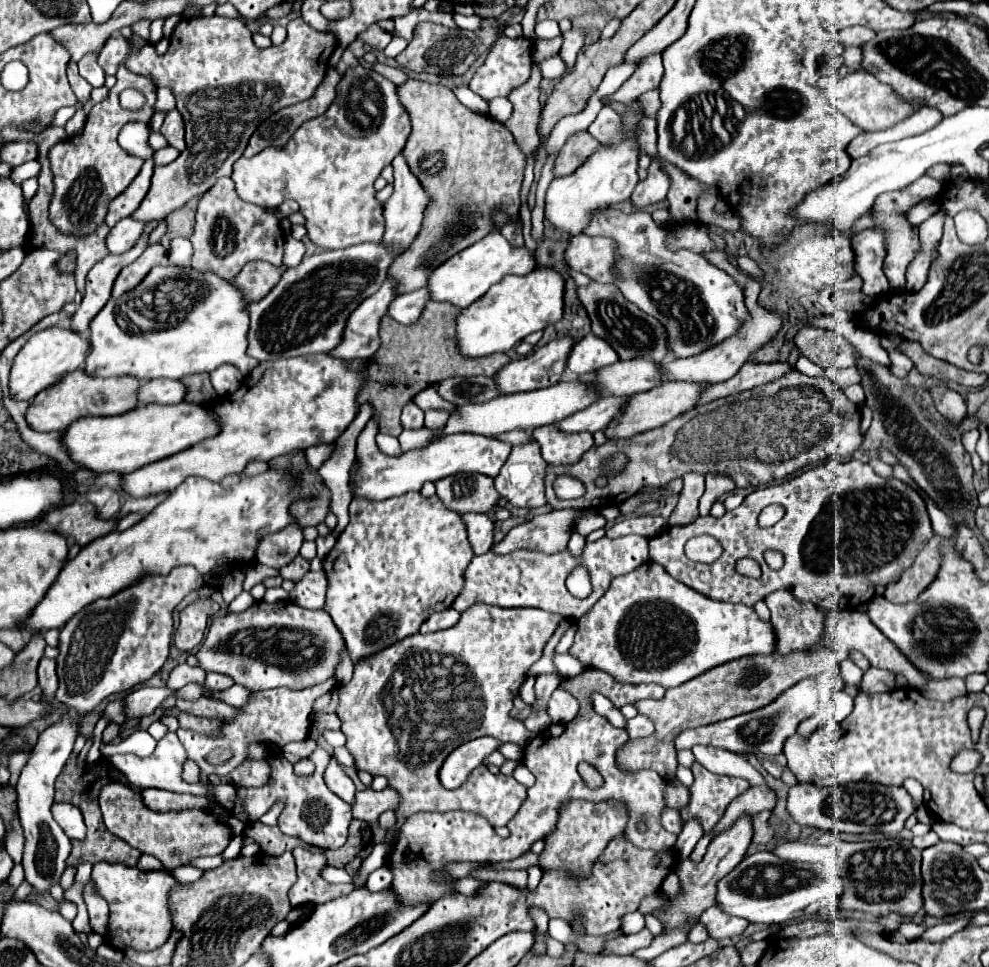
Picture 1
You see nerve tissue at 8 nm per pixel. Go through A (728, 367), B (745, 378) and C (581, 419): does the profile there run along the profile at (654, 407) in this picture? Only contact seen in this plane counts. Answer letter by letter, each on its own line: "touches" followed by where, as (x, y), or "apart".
A: touches (684, 381)
B: touches (700, 396)
C: touches (617, 415)

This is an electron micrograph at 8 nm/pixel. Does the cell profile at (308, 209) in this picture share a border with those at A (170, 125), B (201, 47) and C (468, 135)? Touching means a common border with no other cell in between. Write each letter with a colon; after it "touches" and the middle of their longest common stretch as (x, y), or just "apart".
A: apart
B: touches (233, 165)
C: touches (407, 114)

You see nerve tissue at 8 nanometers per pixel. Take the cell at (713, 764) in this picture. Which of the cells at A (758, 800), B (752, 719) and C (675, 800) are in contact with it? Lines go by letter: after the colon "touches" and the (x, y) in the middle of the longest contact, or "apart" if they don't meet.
A: touches (759, 787)
B: touches (714, 747)
C: apart

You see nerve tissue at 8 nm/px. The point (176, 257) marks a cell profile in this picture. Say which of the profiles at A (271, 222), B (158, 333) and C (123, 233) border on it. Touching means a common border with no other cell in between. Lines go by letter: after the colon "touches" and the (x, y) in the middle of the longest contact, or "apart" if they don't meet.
A: touches (192, 252)
B: touches (180, 266)
C: apart

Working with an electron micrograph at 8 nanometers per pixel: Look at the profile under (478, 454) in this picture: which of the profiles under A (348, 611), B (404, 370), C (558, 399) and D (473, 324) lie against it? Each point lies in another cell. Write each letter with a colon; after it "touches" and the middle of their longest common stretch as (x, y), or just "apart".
A: touches (386, 498)
B: touches (377, 423)
C: touches (468, 432)
D: apart

